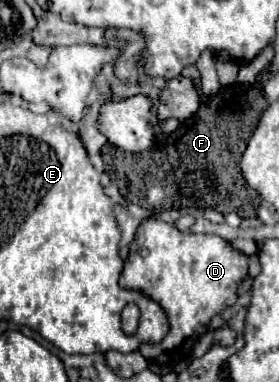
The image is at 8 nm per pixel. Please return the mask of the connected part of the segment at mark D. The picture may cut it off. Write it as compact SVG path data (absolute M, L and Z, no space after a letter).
M146 219L140 223L130 245L128 259L120 275L120 287L140 291L156 301L166 317L170 331L156 347L140 347L140 353L158 365L174 365L192 355L192 345L208 331L210 319L226 305L236 303L236 289L248 273L248 257L234 251L228 241L216 235L182 233L176 227Z

